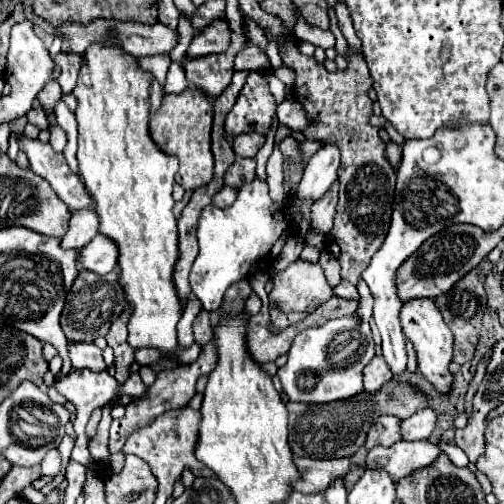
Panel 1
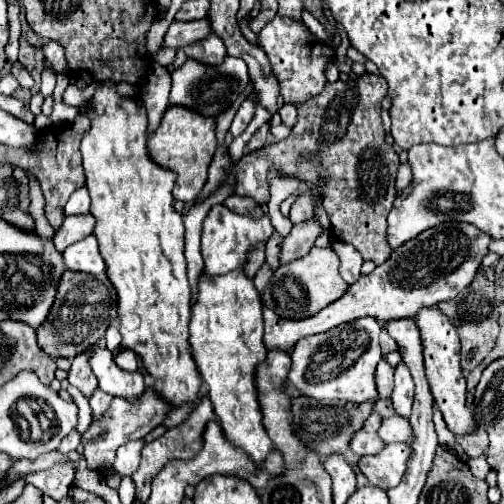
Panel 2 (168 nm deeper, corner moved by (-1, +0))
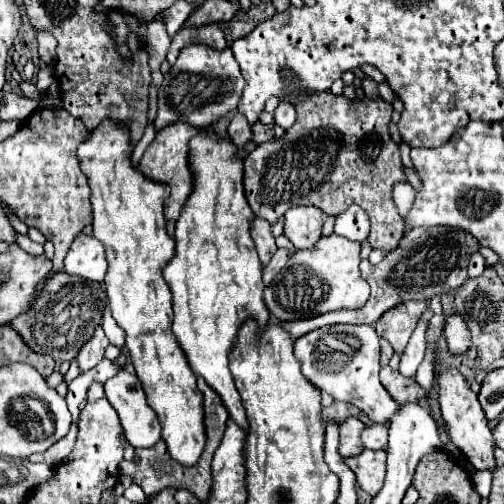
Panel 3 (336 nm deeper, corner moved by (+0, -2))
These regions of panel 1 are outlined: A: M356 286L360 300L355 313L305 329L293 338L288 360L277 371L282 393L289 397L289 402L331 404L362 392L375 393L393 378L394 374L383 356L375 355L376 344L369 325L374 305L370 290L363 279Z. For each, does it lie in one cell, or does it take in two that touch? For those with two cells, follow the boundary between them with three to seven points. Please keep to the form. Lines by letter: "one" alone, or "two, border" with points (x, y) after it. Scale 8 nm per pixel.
A: two, border (375, 355), (363, 367), (361, 372), (364, 391)

